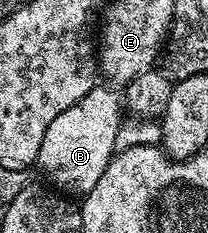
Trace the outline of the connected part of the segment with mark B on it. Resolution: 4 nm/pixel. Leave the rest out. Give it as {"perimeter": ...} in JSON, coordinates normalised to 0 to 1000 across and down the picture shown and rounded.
{"perimeter":[[[462,365],[428,399],[409,403],[365,446],[332,455],[308,481],[269,502],[212,571],[207,618],[192,622],[178,712],[197,721],[221,773],[264,815],[308,824],[327,837],[375,833],[375,845],[409,841],[462,803],[548,674],[563,631],[553,622],[558,588],[587,532],[582,494],[596,494],[596,416],[591,403],[543,369]]]}

